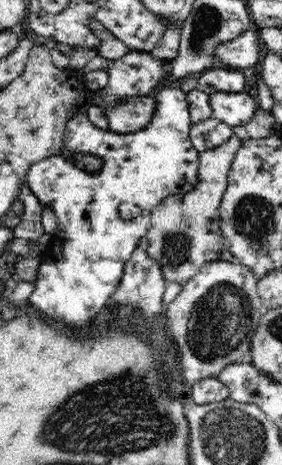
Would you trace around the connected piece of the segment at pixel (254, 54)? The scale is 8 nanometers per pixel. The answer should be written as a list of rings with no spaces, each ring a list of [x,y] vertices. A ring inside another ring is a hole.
[[[248,30],[232,41],[223,41],[215,48],[217,66],[230,69],[250,69],[261,62],[261,42],[257,30]]]

